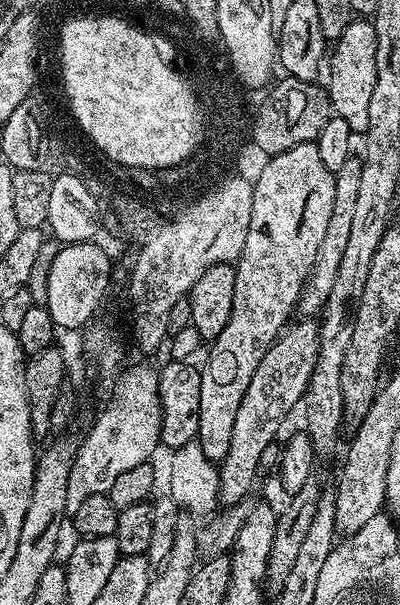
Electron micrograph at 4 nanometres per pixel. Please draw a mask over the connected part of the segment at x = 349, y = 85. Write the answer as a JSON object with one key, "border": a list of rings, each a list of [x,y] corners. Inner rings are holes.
{"border":[[[366,18],[351,20],[348,30],[344,30],[344,34],[340,34],[340,38],[333,41],[328,64],[329,60],[330,84],[328,83],[328,91],[333,115],[344,118],[344,122],[348,122],[351,133],[365,134],[368,130],[368,105],[372,102],[372,90],[376,90],[376,30],[373,23]]]}

